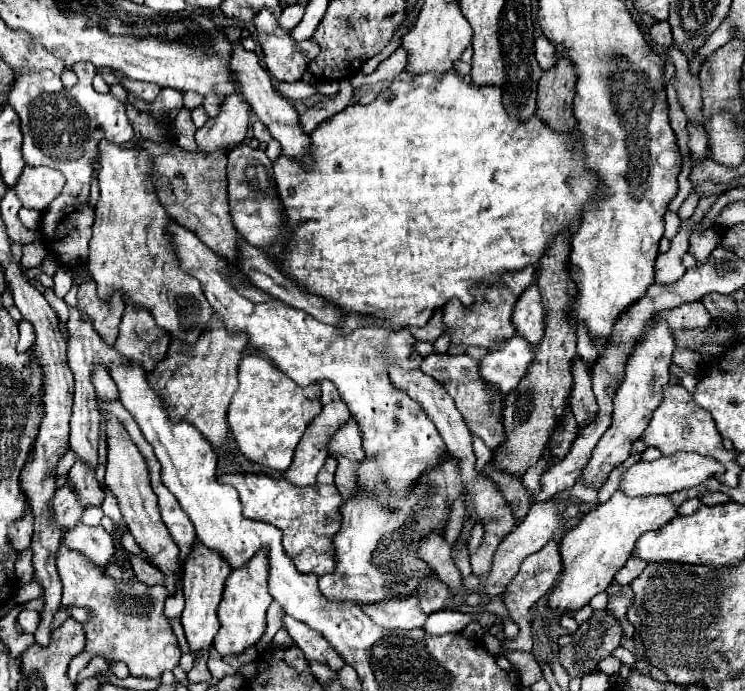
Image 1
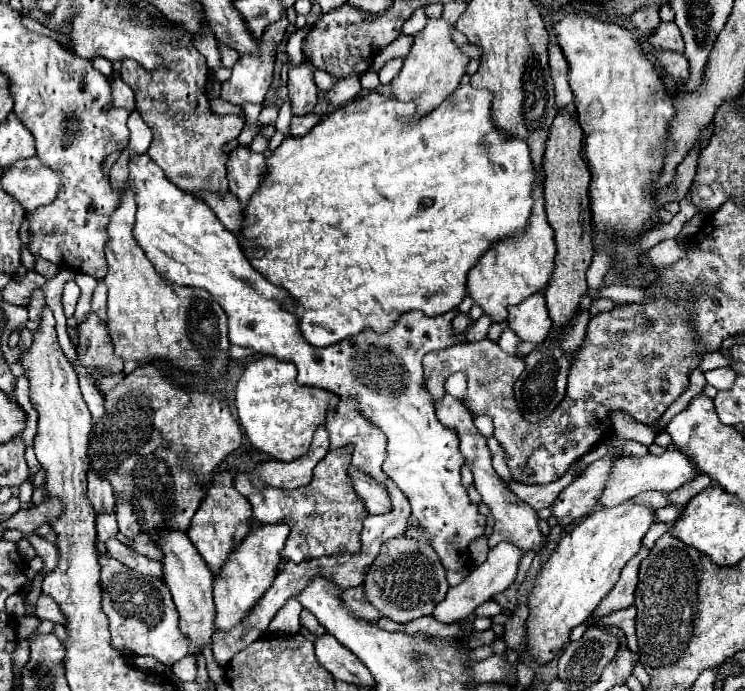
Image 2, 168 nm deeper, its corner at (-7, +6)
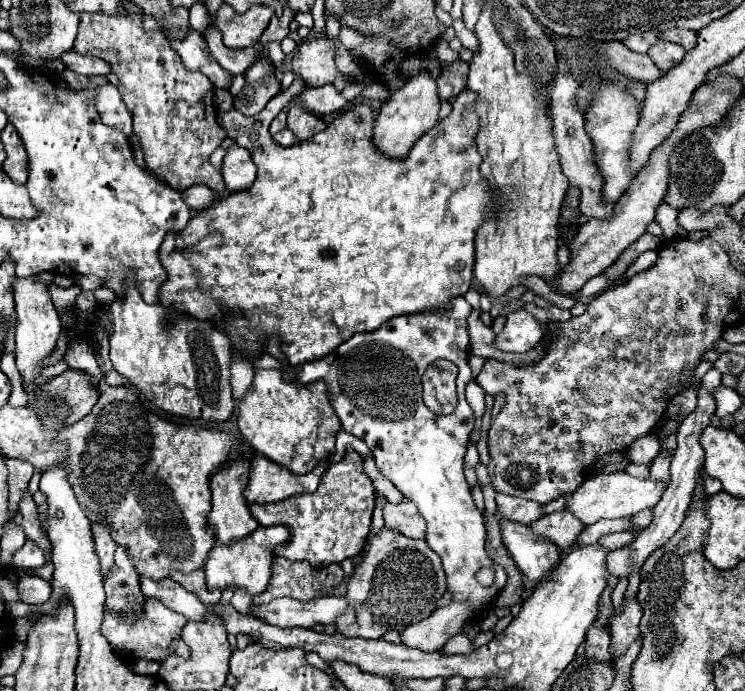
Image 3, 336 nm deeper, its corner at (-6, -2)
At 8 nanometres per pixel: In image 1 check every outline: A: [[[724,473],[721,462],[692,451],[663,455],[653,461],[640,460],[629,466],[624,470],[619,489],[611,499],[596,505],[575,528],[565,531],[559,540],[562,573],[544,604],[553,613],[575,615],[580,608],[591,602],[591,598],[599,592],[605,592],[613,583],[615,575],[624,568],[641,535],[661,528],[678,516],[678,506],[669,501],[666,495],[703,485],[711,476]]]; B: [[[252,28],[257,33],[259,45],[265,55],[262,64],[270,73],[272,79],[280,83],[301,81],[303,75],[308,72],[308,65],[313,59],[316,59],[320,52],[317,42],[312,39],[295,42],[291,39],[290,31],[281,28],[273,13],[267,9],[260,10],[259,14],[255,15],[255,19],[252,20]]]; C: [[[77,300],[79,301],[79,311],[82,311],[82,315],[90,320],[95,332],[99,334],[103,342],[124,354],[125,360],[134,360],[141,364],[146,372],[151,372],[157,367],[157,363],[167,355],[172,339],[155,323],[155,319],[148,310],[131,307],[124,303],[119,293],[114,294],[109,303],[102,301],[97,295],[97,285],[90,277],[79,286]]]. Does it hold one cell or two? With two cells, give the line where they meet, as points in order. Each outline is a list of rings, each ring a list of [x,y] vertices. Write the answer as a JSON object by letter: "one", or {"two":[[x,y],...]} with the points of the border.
{"A":{"two":[[618,489],[629,496],[651,494],[665,496]]},"B":"one","C":{"two":[[127,304],[118,324],[118,334],[114,346]]}}

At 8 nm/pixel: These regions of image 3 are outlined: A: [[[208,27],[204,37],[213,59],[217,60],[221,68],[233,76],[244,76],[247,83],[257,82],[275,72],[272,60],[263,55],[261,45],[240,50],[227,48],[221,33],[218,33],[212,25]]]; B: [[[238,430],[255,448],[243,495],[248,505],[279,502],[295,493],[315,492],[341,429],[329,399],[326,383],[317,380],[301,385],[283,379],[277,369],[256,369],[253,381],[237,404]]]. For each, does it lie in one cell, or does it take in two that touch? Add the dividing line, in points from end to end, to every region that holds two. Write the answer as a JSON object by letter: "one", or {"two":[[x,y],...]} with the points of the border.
{"A":{"two":[[273,67],[265,61],[256,62],[244,75]]},"B":{"two":[[255,453],[263,454],[296,474],[307,473],[320,462],[327,461]]}}

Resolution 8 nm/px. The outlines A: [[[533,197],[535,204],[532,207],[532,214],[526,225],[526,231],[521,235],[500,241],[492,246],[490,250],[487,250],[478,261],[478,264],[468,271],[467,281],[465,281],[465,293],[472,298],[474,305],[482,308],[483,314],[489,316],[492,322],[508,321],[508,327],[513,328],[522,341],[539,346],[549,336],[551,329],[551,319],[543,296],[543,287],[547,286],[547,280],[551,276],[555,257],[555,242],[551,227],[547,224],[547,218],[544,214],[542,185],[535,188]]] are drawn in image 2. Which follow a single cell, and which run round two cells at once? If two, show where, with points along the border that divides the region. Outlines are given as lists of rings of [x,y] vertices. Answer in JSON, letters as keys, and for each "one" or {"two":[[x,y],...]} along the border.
{"A":{"two":[[542,291],[535,291],[520,302],[511,304],[508,307],[507,320]]}}

